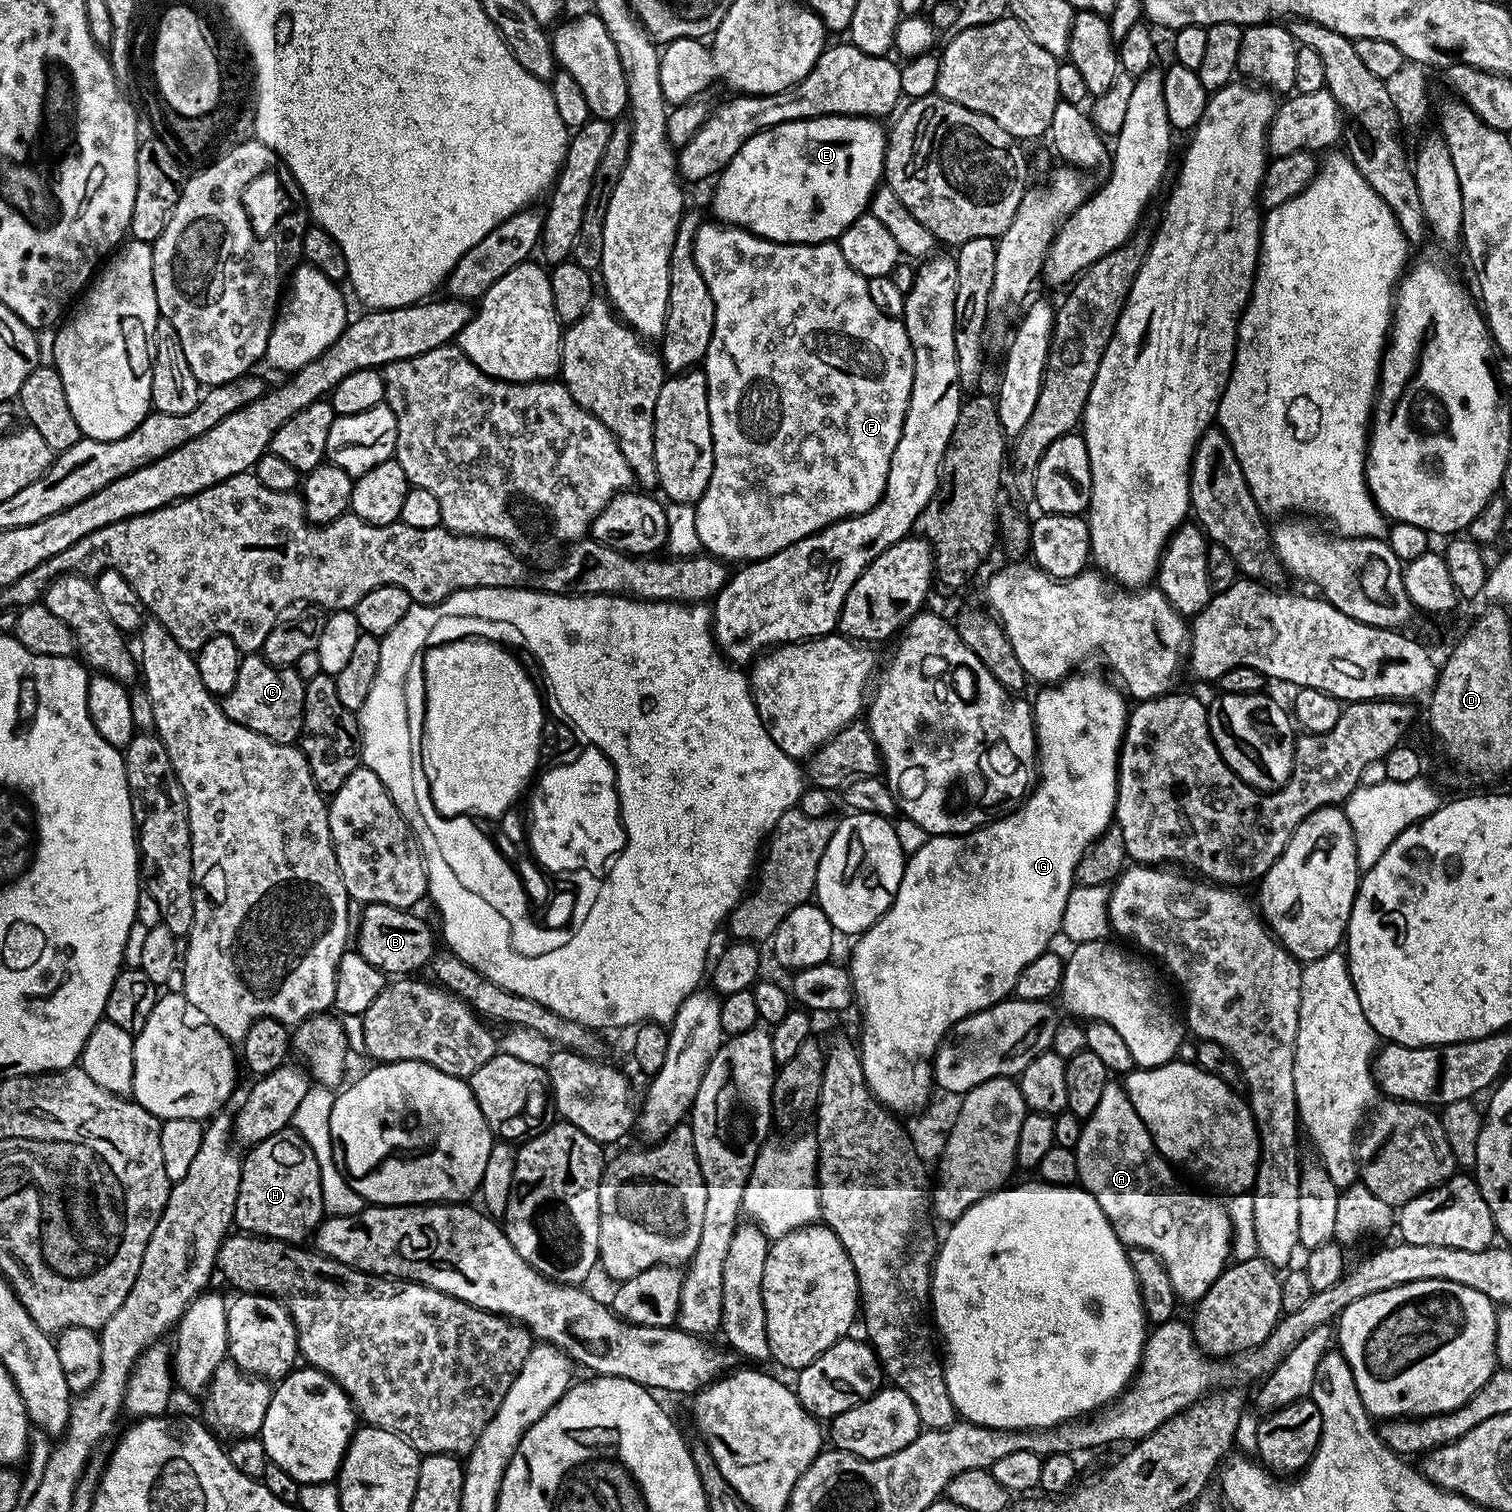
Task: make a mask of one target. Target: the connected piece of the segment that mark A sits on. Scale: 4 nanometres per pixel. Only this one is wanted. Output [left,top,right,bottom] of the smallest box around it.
[1074,1082,1233,1302]

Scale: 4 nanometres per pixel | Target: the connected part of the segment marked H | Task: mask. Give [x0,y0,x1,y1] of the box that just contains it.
[235,1127,326,1242]

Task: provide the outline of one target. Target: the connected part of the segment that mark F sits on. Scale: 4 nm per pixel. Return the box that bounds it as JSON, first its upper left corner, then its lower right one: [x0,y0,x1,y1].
[692,223,914,562]

